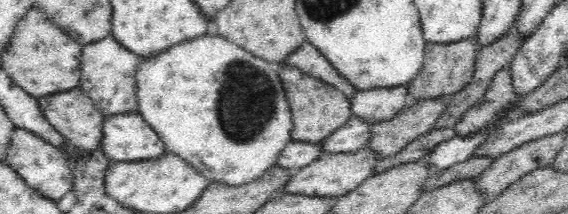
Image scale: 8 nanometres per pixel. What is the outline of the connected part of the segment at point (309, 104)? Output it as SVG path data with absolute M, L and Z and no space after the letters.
M289 64L285 65L285 67L277 65L277 73L283 79L283 85L285 85L285 91L287 91L289 109L293 116L293 129L291 131L291 139L293 141L319 144L336 129L345 125L352 116L349 98L336 87L314 79Z

